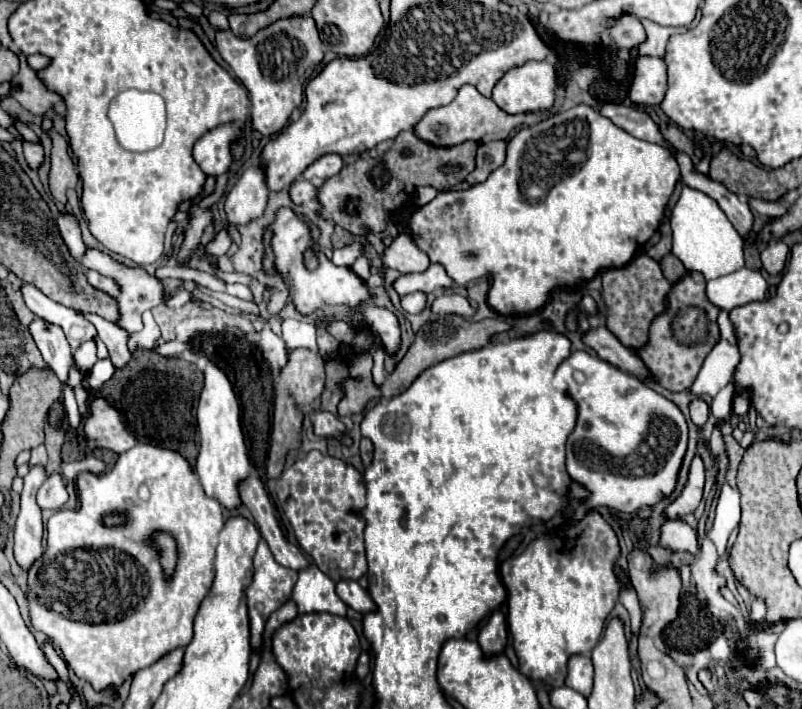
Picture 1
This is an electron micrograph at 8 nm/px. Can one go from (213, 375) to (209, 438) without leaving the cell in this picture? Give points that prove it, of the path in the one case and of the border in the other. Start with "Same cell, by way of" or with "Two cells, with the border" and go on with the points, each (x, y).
Same cell, by way of (215, 407)

